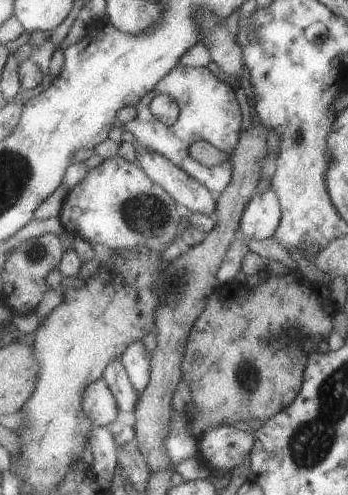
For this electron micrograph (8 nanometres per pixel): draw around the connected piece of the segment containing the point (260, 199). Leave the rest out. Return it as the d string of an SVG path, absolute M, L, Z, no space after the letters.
M275 188L257 194L245 212L241 233L245 238L264 240L275 237L284 217L282 199Z

